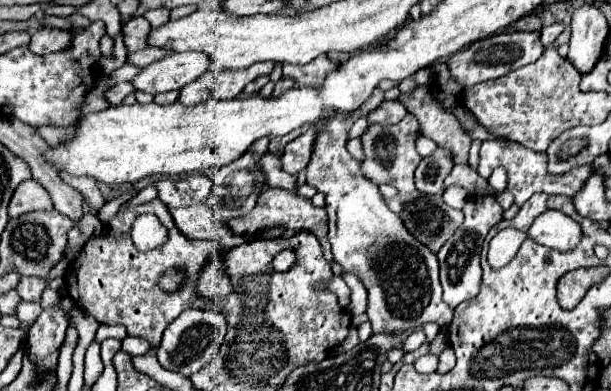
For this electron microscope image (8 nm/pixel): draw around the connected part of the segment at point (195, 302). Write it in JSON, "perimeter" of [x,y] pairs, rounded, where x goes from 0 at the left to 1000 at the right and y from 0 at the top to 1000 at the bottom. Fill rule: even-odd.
{"perimeter":[[[250,509],[218,535],[195,535],[195,545],[178,565],[175,586],[205,596],[205,611],[188,616],[188,611],[178,611],[178,601],[152,606],[139,621],[129,657],[116,673],[123,688],[123,714],[126,714],[126,744],[119,765],[126,785],[152,806],[162,826],[201,831],[208,841],[208,857],[231,862],[247,887],[257,887],[257,872],[264,872],[270,836],[283,816],[290,816],[303,790],[355,790],[355,770],[329,765],[319,749],[326,688],[336,678],[342,647],[352,642],[349,621],[303,606],[286,581],[283,555],[277,550],[273,529],[260,509]],[[231,545],[254,545],[264,560],[264,570],[277,586],[277,616],[237,647],[227,647],[211,606],[211,586],[221,555],[227,555]],[[280,688],[300,693],[300,724],[290,749],[286,744],[277,749],[260,729],[260,714],[270,703],[270,693],[280,693]]]}

